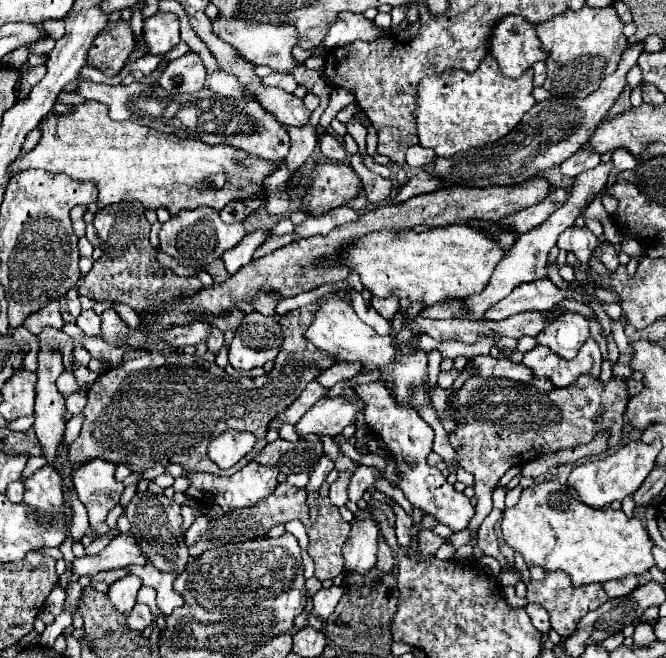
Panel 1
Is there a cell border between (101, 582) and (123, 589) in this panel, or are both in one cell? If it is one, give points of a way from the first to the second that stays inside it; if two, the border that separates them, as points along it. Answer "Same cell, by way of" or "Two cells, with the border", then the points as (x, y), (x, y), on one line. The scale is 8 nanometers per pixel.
Two cells, with the border (107, 593), (108, 590), (111, 588), (112, 584), (115, 584), (118, 580), (124, 579), (131, 573)

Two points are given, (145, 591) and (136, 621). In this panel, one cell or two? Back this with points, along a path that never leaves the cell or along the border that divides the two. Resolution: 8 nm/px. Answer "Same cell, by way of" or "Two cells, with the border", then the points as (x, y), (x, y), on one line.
Two cells, with the border (137, 603), (146, 604), (151, 610), (153, 616), (155, 617)

